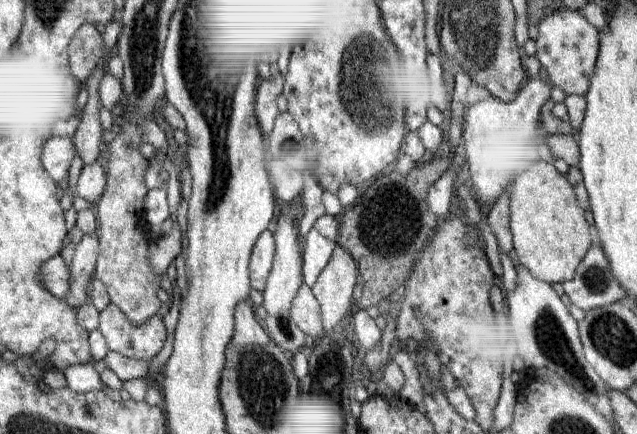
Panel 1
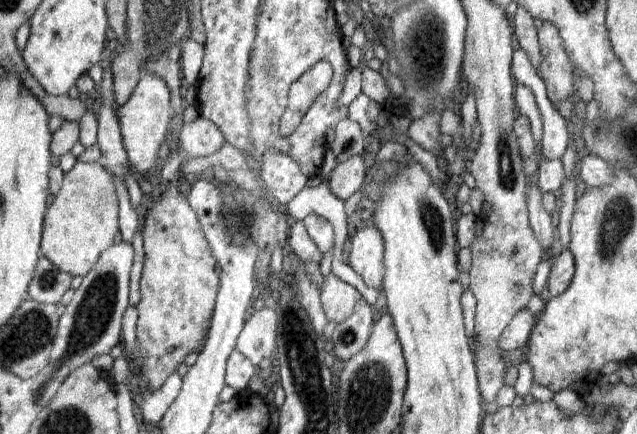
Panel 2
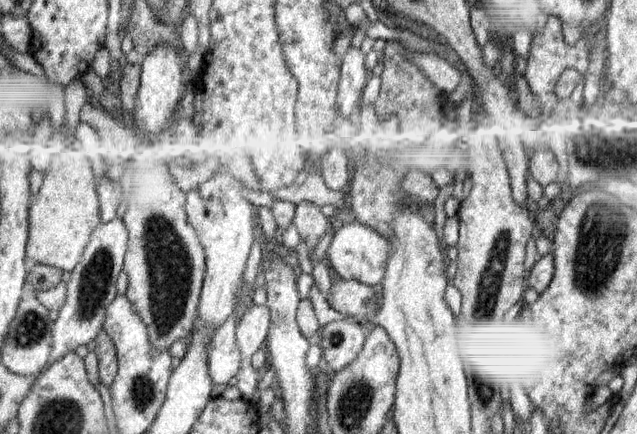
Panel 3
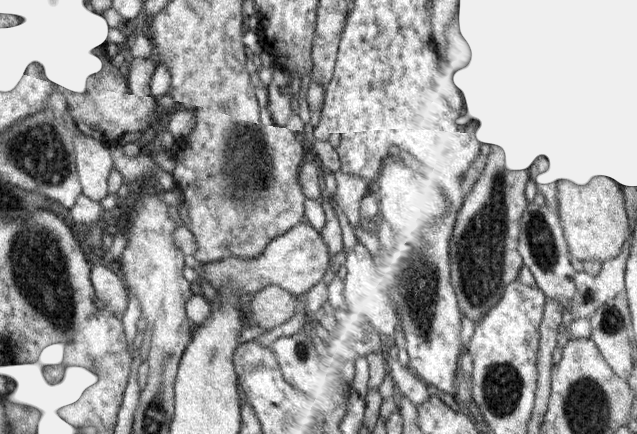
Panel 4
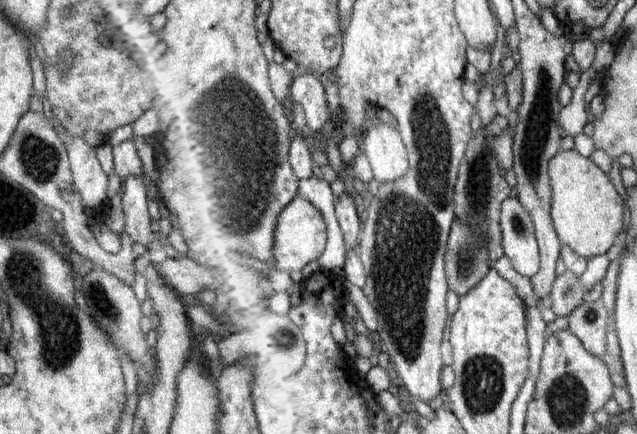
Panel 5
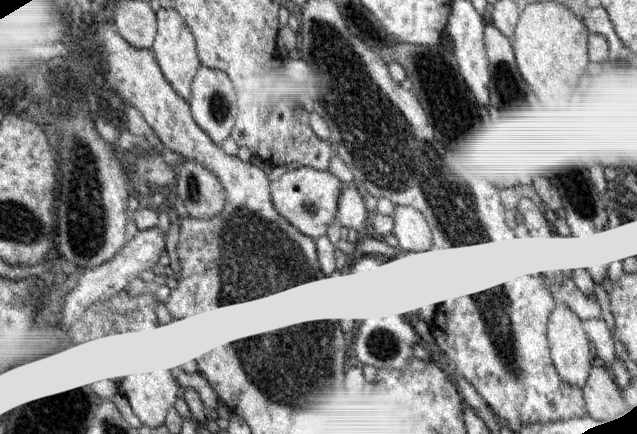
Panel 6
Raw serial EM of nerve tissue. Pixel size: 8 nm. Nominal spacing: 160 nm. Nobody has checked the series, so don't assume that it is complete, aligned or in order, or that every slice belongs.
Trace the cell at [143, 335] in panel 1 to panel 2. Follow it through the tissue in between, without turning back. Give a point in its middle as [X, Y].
[515, 335]

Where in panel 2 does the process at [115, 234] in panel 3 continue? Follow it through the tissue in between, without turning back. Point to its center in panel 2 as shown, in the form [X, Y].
[90, 328]

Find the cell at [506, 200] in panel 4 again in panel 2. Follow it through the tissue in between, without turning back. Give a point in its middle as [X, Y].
[180, 279]

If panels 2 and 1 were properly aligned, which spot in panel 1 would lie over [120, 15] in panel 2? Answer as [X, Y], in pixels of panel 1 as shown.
[516, 15]

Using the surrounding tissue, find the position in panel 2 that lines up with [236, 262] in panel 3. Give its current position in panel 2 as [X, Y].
[244, 262]

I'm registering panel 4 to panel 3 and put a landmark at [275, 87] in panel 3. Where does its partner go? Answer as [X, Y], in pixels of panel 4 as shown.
[352, 92]

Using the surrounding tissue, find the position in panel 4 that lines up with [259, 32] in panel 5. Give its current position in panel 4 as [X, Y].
[245, 46]

